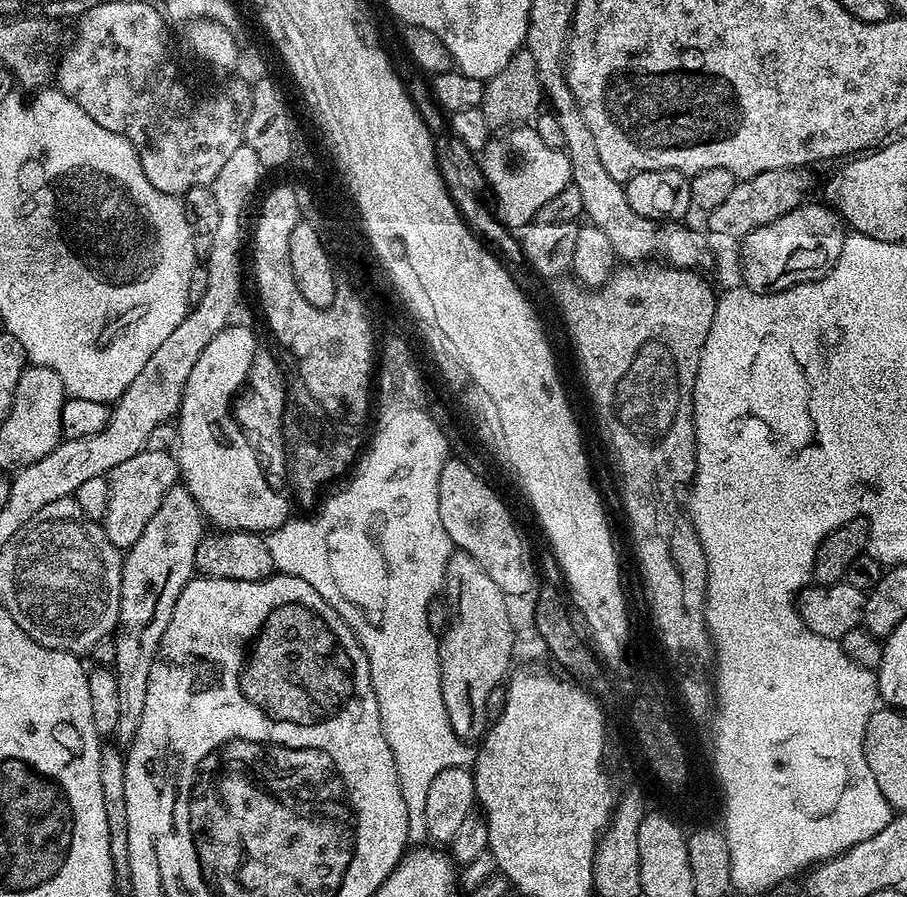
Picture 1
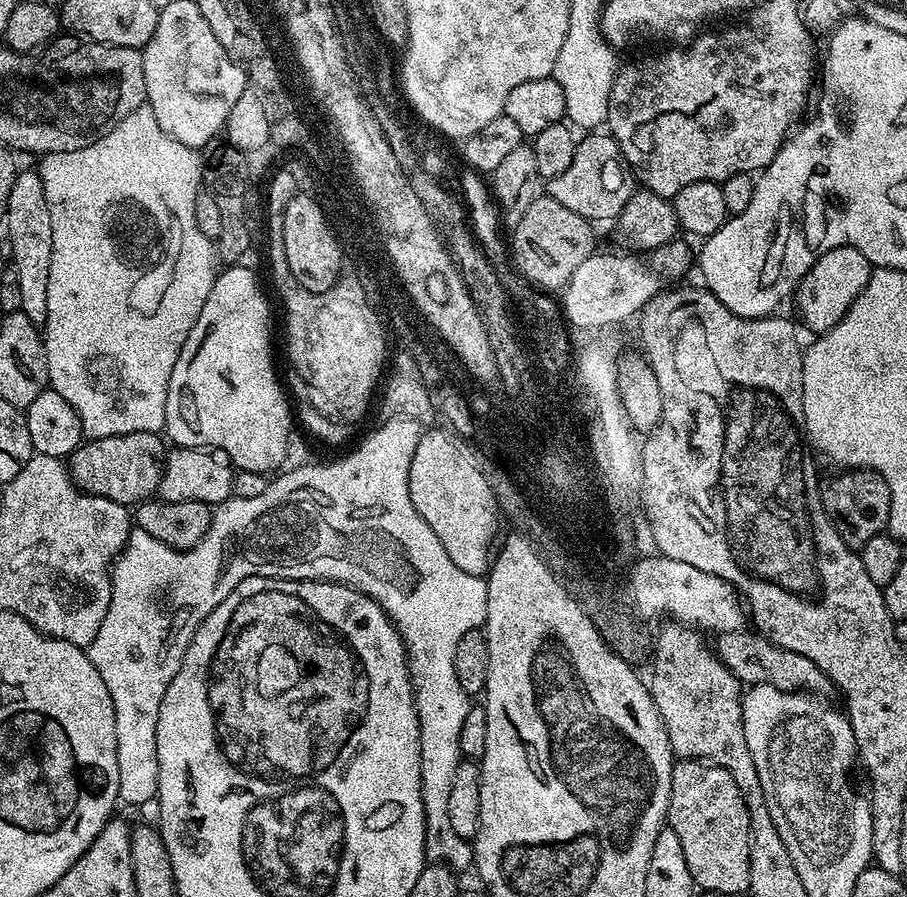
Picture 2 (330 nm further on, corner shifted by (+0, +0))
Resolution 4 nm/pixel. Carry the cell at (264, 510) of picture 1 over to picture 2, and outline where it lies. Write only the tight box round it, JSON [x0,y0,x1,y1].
[164,266,294,474]

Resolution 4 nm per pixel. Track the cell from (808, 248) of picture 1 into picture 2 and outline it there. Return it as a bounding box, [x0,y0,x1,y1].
[794,244,873,334]

